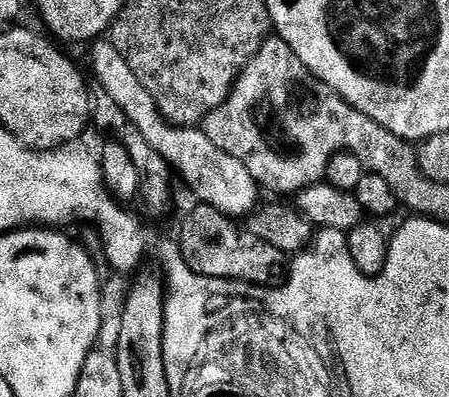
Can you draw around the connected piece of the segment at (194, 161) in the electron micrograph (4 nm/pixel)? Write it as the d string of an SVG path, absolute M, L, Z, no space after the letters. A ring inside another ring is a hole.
M97 41L92 44L93 47L93 75L101 82L100 90L111 96L115 103L122 109L128 122L143 135L147 144L151 145L157 153L161 154L169 166L179 176L185 178L185 183L198 195L202 204L214 207L222 211L224 215L230 217L248 216L257 210L259 200L257 200L257 191L259 185L251 177L251 173L243 165L243 161L239 161L235 157L231 157L227 153L223 153L223 149L219 149L211 141L211 137L205 135L204 130L197 127L174 127L168 122L161 113L161 108L157 105L157 100L153 98L153 94L146 89L141 83L141 78L137 76L131 69L131 65L127 65L125 58L115 49L115 45L111 41Z

